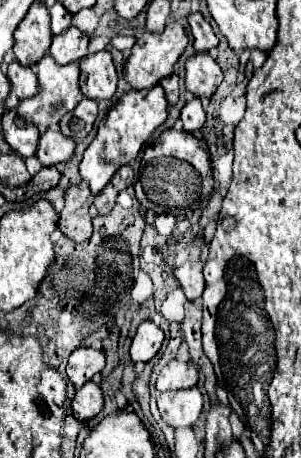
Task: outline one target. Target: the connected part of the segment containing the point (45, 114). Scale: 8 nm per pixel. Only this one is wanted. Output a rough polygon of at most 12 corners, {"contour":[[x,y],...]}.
{"contour":[[51,56],[33,66],[41,92],[21,100],[23,120],[49,128],[79,104],[79,64]]}

